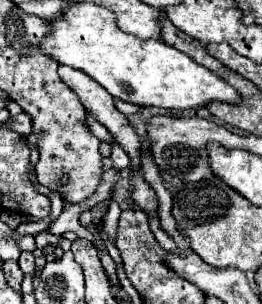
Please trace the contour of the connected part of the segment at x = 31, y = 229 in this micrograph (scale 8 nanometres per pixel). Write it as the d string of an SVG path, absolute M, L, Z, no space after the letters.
M48 217L46 219L40 219L38 223L20 223L18 225L18 233L24 233L24 235L36 235L36 233L40 233L40 231L44 231L46 229L46 225L48 225Z

